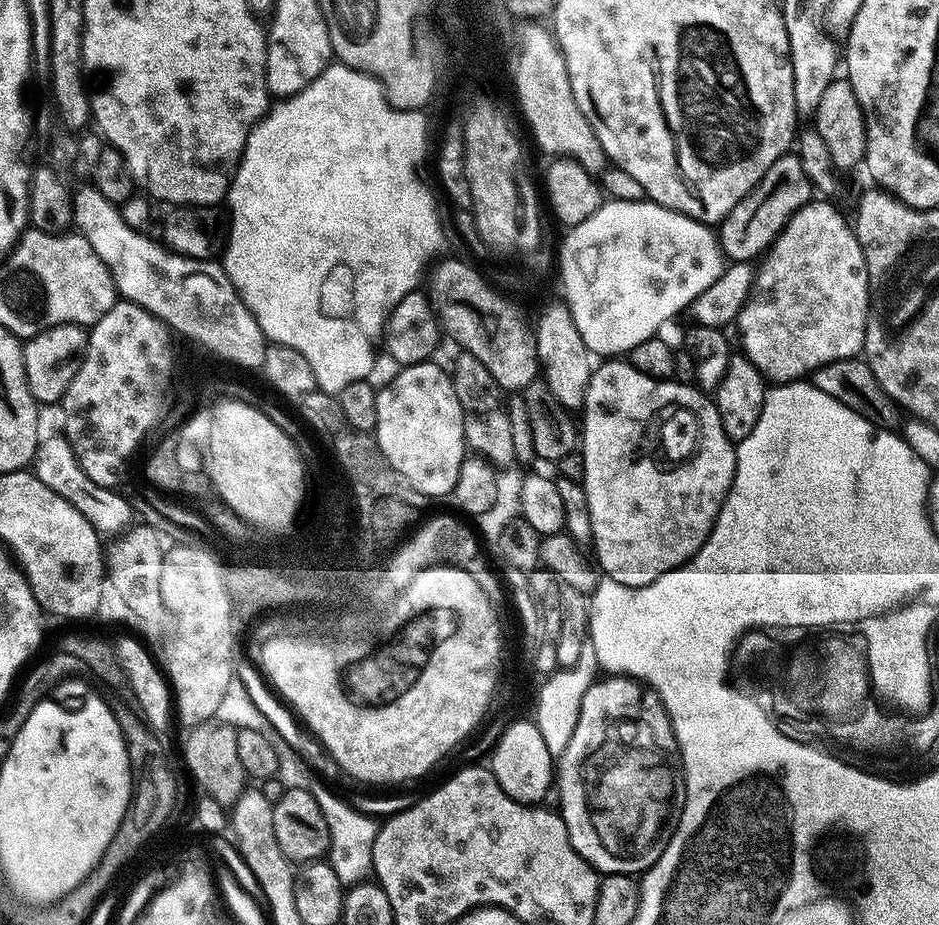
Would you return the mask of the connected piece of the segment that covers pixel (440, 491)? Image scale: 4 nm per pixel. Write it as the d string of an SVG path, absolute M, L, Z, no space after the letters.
M431 362L410 364L399 369L400 373L383 389L377 391L377 424L374 429L376 445L382 454L422 494L430 498L455 493L458 474L462 470L462 462L466 458L464 442L464 419L462 406L458 406L458 394L454 394L454 386L449 373L443 372Z

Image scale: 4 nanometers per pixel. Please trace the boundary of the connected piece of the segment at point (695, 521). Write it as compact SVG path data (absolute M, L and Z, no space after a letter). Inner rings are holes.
M608 358L595 365L584 395L584 424L582 420L582 453L584 456L584 478L582 485L589 504L590 526L592 527L591 547L596 547L595 563L607 579L622 586L641 588L654 582L662 574L680 568L698 554L698 550L710 538L714 530L716 515L722 510L730 486L734 482L736 469L736 444L722 430L722 418L716 409L716 401L692 384L681 384L679 380L655 380L639 372L624 358Z

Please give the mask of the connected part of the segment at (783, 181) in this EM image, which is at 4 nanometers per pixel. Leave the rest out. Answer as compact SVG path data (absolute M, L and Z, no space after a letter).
M799 155L780 156L774 166L770 166L770 170L762 174L758 186L754 186L750 194L746 194L746 198L742 198L738 206L734 206L734 210L730 210L730 214L726 214L726 218L720 221L718 241L725 261L752 262L763 257L775 242L777 234L786 226L786 222L802 206L810 203L813 196L812 183L806 170L802 170Z

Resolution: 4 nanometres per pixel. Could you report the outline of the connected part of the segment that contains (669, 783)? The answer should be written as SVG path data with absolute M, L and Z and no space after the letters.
M626 676L598 679L582 698L574 734L558 757L558 811L574 850L601 874L647 872L662 850L666 850L676 828L680 818L678 790L683 787L680 748L658 694Z

